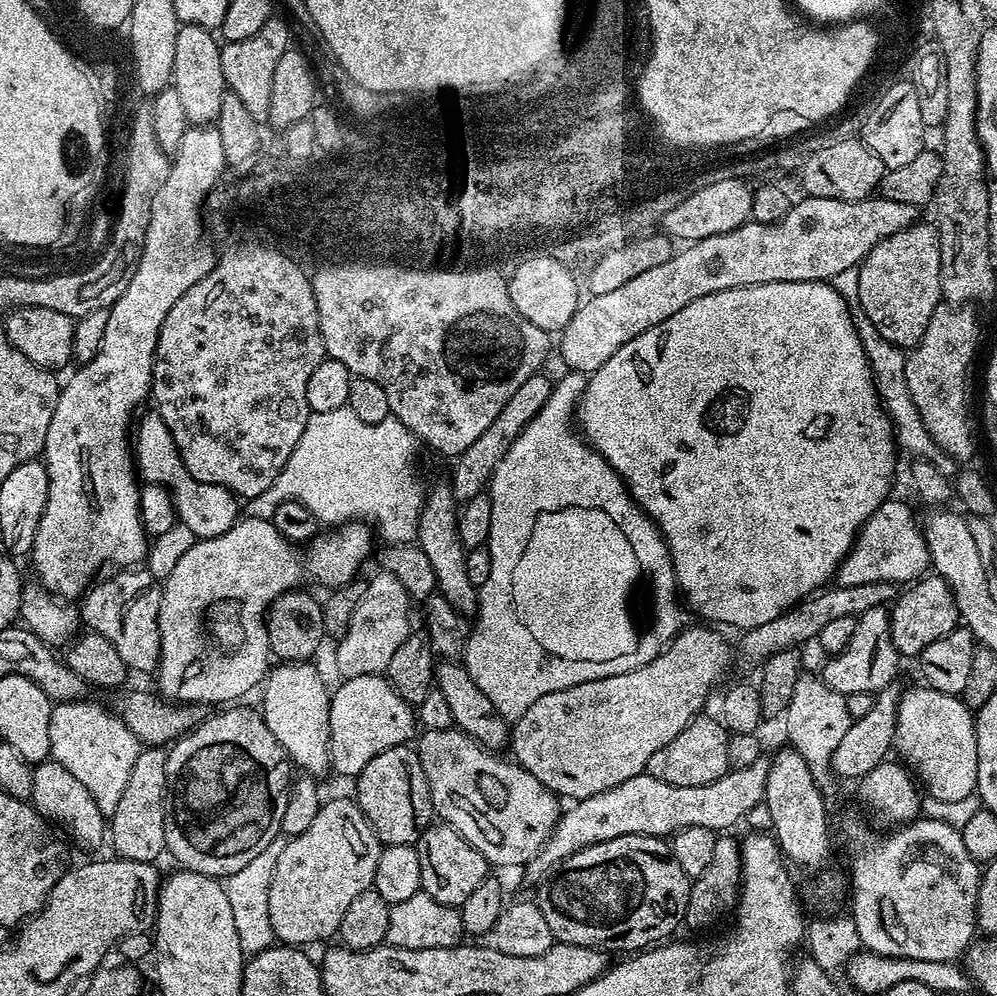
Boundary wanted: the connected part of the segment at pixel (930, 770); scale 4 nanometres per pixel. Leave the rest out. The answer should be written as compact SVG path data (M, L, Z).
M927 686L919 687L909 692L907 689L896 705L895 751L900 751L899 759L911 769L927 795L942 798L942 802L958 802L975 793L978 778L973 709L966 707L960 696L942 694Z

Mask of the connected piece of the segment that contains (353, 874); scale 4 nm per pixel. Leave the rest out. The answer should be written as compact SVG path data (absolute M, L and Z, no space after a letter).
M328 799L320 806L313 825L301 835L291 837L278 856L275 876L270 884L270 922L273 937L289 946L304 948L314 942L332 937L339 931L346 909L358 894L373 885L381 850L380 840L373 827L356 804L355 799Z

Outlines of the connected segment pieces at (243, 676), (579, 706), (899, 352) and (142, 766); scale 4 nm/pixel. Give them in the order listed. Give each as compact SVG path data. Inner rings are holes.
M245 515L236 521L231 529L224 534L218 534L217 537L208 539L197 539L195 546L190 550L186 550L186 554L182 554L182 558L178 558L178 563L174 566L174 570L170 570L168 576L163 577L162 587L160 590L160 613L158 614L158 626L160 627L160 662L154 673L154 679L160 689L159 695L169 702L177 704L202 704L211 706L211 704L220 704L216 706L228 706L239 696L244 696L252 687L259 685L261 681L267 677L270 671L270 653L268 651L268 626L266 617L270 605L278 599L282 594L299 589L307 580L317 580L320 584L325 584L325 589L331 590L340 588L343 584L357 579L360 567L364 564L364 559L372 552L372 536L374 540L374 532L367 523L361 522L359 519L349 520L339 526L333 527L331 530L321 531L319 534L307 541L308 548L303 552L303 547L297 546L293 541L287 540L285 536L275 528L271 520L263 520L262 518L254 518Z
M700 626L704 628L685 627L684 631L679 632L672 643L655 656L650 662L646 662L641 668L630 670L626 674L614 674L610 678L598 678L594 682L578 682L578 686L570 686L566 690L554 690L554 694L545 694L544 697L538 698L538 702L534 702L534 706L530 706L530 710L526 710L526 714L522 714L522 718L518 718L510 728L510 749L514 755L515 763L521 768L525 768L530 774L534 774L534 778L538 778L538 782L542 782L557 797L565 798L569 796L569 801L585 800L594 794L602 794L606 790L610 790L614 786L618 786L622 782L626 782L630 778L641 775L647 769L648 763L652 755L657 750L662 750L662 746L666 746L666 742L674 742L674 738L678 738L678 734L682 734L682 730L692 721L693 716L701 715L705 711L704 703L708 700L708 695L712 692L712 687L716 684L716 679L723 674L728 663L731 662L732 656L734 660L734 652L728 649L728 644L719 636L717 629L712 626Z
M863 314L857 315L855 322L859 341L862 342L863 349L866 350L867 360L871 364L873 380L876 383L880 401L893 424L893 435L897 445L903 451L905 449L910 453L911 457L933 463L944 477L953 479L956 473L959 472L959 463L952 456L946 455L934 442L932 435L926 430L925 423L922 422L918 408L914 406L914 400L910 395L910 388L906 381L905 351L894 346L893 343L886 342L881 331Z
M160 746L145 747L130 770L130 782L118 802L118 810L110 817L110 844L121 860L137 860L151 864L165 855L164 799L166 798L167 751Z

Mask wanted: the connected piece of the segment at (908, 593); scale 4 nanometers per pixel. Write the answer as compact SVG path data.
M935 574L925 575L909 583L897 595L890 608L890 634L894 638L894 646L904 658L919 657L920 652L930 646L930 642L942 638L942 634L950 634L950 630L954 630L960 623L958 606L954 602L950 586Z

